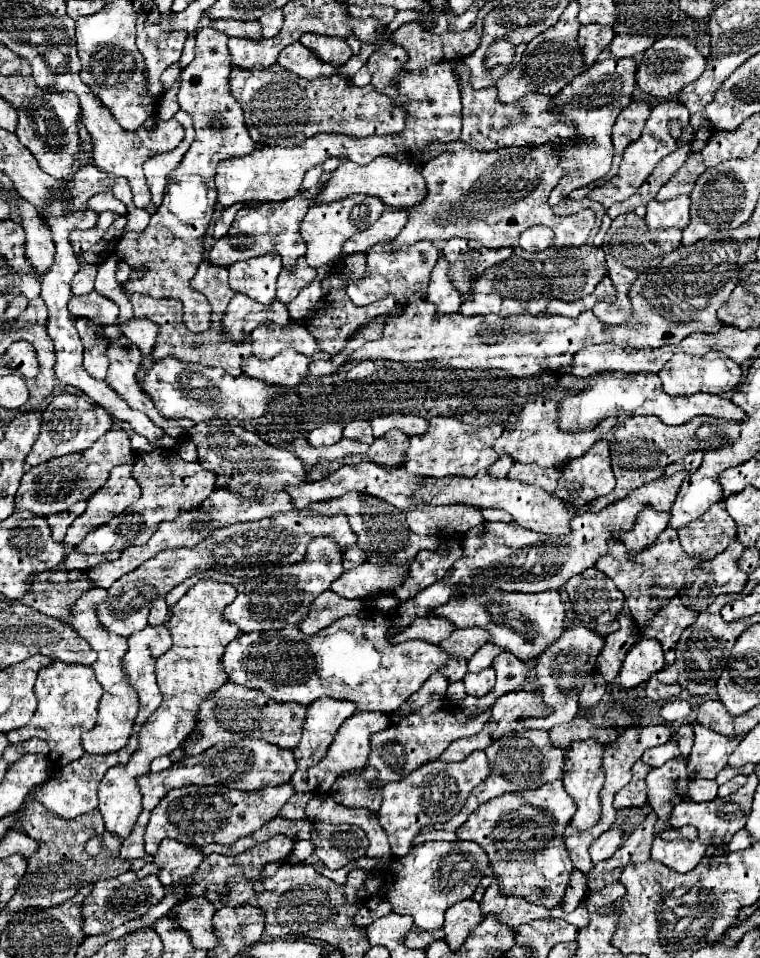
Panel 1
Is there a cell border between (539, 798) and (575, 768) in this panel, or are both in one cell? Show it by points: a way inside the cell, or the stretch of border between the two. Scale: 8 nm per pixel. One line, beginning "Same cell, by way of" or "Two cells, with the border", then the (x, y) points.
Two cells, with the border (561, 780), (568, 795), (574, 799), (577, 805), (577, 811), (574, 813), (569, 826)

